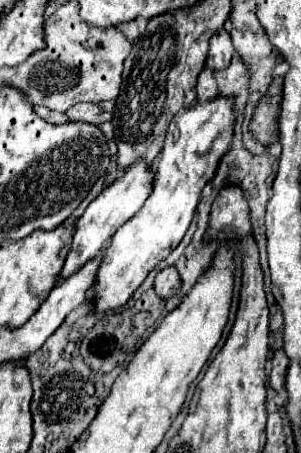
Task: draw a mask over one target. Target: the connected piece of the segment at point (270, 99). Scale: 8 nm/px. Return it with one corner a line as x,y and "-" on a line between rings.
274,73
268,93
256,105
252,121
250,121
250,131
252,131
254,139
262,145
272,145
278,141
276,117
278,117
280,99
282,99
282,75

